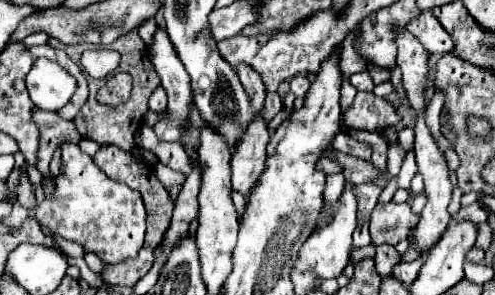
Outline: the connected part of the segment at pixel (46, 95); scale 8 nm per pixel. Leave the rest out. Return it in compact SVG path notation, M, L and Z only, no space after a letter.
M36 59L26 75L26 87L32 103L44 111L58 111L68 103L76 81L58 63L48 59Z

